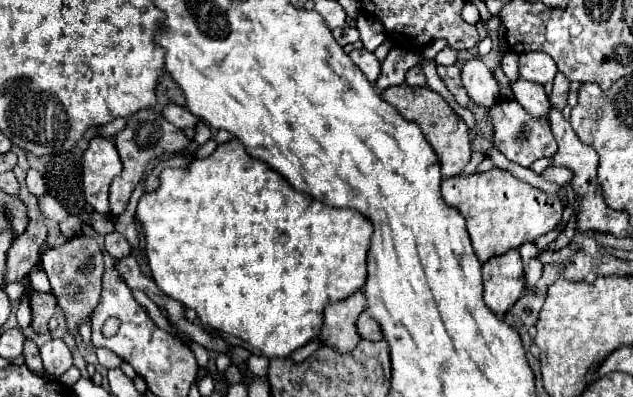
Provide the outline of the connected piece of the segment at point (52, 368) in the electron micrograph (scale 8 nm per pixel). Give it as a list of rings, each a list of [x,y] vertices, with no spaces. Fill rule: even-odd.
[[[52,339],[40,347],[45,372],[58,378],[72,366],[72,354],[62,339]]]

